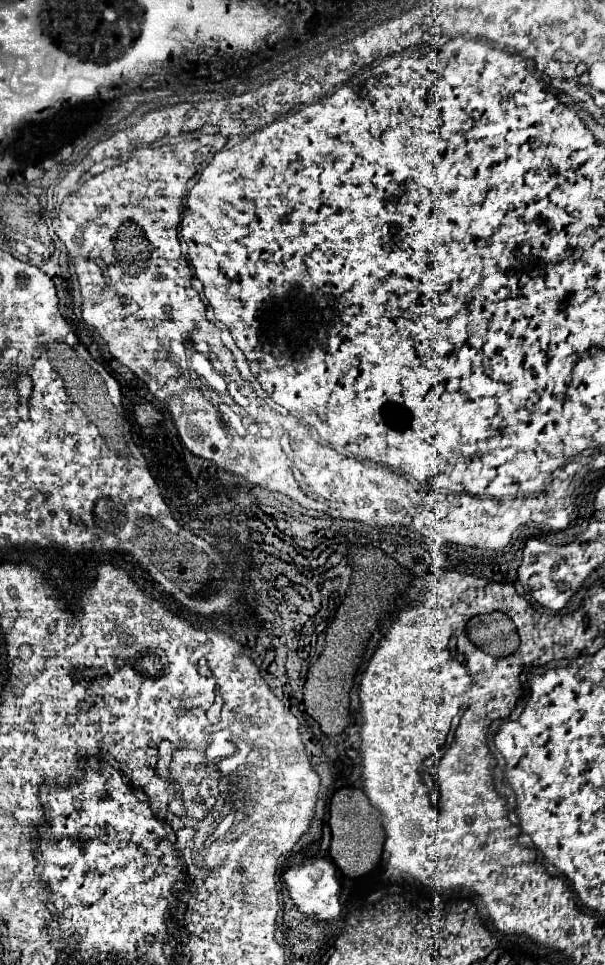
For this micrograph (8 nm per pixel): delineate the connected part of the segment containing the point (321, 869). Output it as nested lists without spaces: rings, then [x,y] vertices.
[[[309,855],[303,859],[295,859],[289,869],[283,875],[289,895],[295,901],[295,905],[301,909],[301,913],[315,917],[319,921],[325,919],[339,919],[341,915],[341,903],[339,903],[339,879],[337,879],[337,867],[325,859],[325,857],[317,857],[317,855]]]

